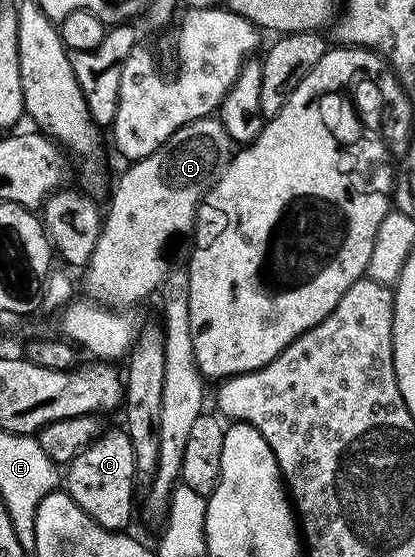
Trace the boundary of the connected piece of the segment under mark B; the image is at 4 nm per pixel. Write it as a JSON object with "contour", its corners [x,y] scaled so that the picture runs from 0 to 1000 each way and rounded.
{"contour":[[[525,210],[467,214],[451,221],[417,246],[407,246],[383,269],[359,282],[328,285],[316,300],[277,329],[267,366],[253,372],[248,413],[210,478],[198,481],[195,515],[212,522],[222,539],[270,555],[306,555],[313,544],[335,544],[352,530],[386,521],[402,499],[407,474],[393,467],[393,449],[419,415],[463,413],[480,384],[480,368],[492,363],[501,343],[533,320],[561,284],[561,251]]]}

